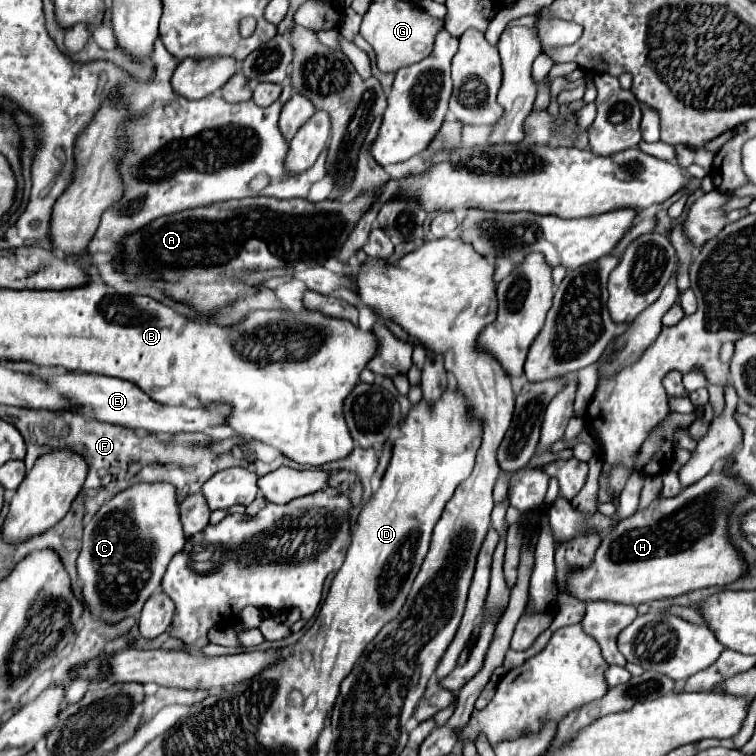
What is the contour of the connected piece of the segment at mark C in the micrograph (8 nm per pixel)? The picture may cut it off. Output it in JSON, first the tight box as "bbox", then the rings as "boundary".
{"bbox":[77,483,185,637],"boundary":[[[137,483],[135,487],[117,493],[83,529],[77,575],[83,581],[81,595],[89,613],[109,625],[141,613],[141,637],[159,637],[171,625],[175,607],[167,595],[155,591],[159,589],[167,563],[183,549],[183,545],[185,533],[179,521],[175,489],[169,483]]]}

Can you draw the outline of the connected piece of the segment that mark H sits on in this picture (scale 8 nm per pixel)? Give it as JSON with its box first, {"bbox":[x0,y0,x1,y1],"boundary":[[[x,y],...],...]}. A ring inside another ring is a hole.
{"bbox":[565,467,751,605],"boundary":[[[715,467],[709,475],[683,489],[677,497],[655,499],[647,509],[623,519],[611,533],[605,533],[601,537],[601,545],[595,553],[593,563],[567,573],[565,593],[577,597],[579,601],[613,601],[625,605],[641,605],[655,599],[679,597],[705,587],[725,587],[745,577],[749,567],[743,559],[743,553],[731,543],[727,523],[735,505],[749,493],[751,491],[745,491],[741,483],[733,483],[733,479],[729,479],[729,475],[721,471],[721,467]]]}

